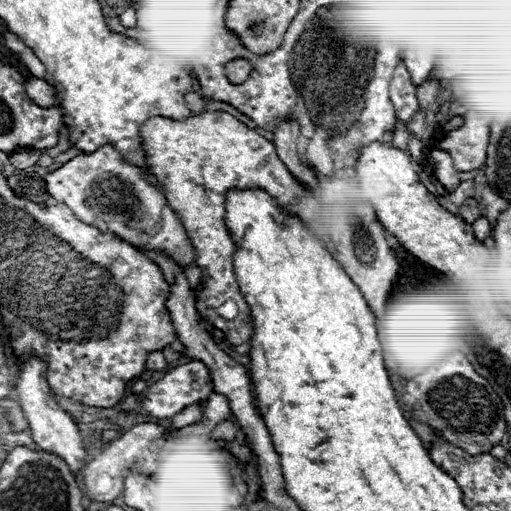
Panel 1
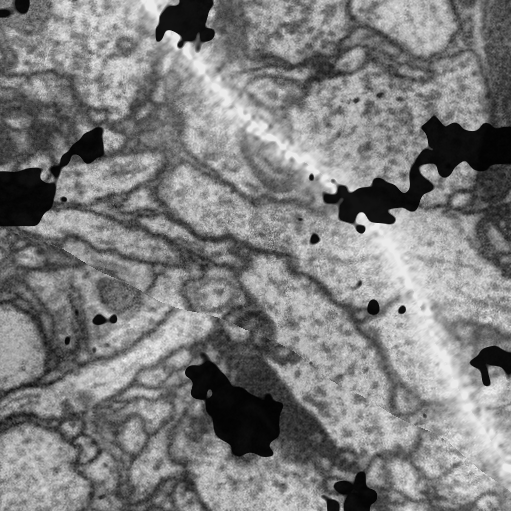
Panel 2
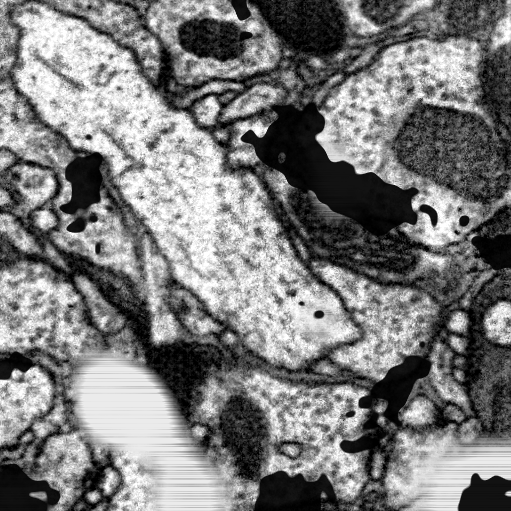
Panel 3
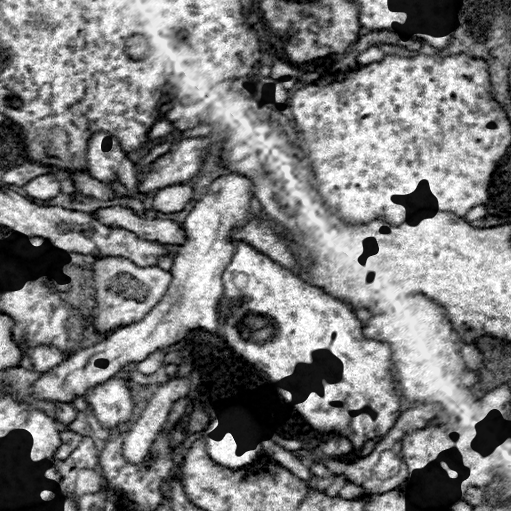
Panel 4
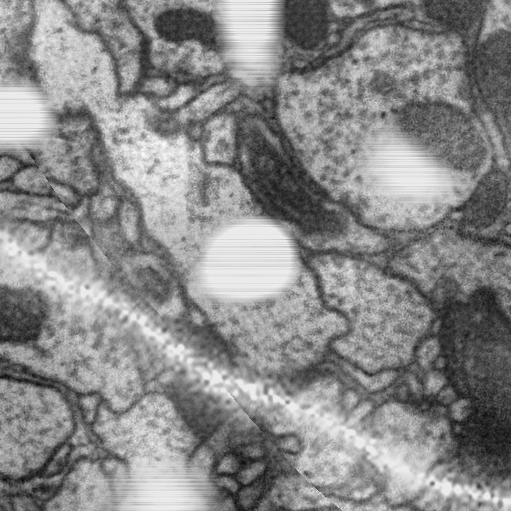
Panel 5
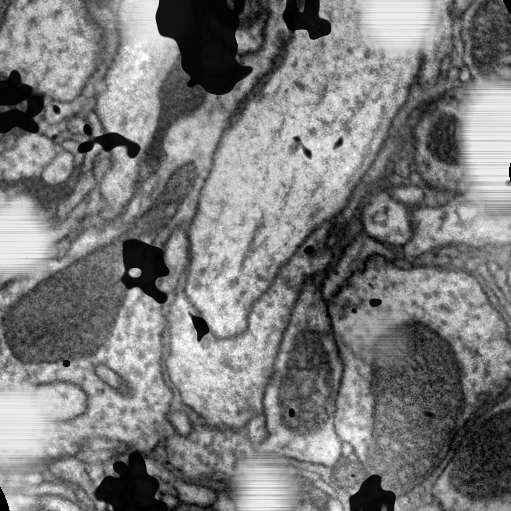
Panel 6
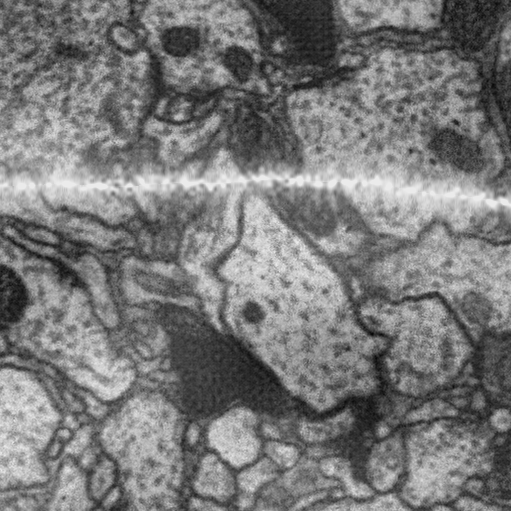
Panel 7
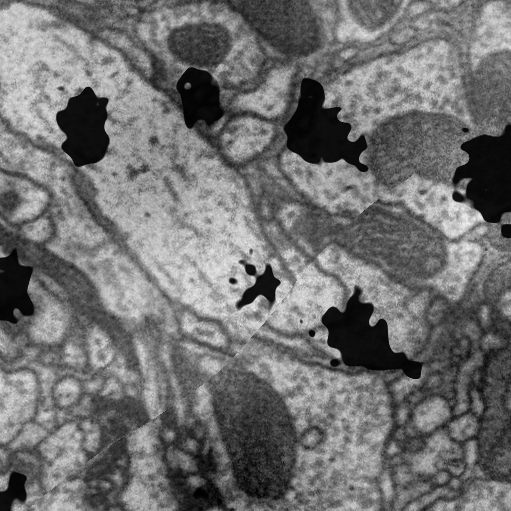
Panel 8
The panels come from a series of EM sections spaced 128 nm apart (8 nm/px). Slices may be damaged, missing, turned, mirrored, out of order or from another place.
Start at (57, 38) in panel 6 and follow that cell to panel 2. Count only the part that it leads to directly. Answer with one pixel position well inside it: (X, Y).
(36, 474)

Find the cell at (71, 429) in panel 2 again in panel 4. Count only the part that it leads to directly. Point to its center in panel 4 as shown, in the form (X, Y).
(66, 414)

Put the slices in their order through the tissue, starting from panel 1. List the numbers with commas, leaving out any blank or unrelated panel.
1, 6, 8, 3, 5, 7, 4, 2

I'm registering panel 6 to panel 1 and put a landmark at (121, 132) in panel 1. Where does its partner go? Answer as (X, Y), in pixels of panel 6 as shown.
(246, 438)

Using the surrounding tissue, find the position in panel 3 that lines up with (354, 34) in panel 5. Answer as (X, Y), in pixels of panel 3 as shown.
(375, 50)

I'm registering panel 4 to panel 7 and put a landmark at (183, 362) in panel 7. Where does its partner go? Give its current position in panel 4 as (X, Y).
(179, 369)

